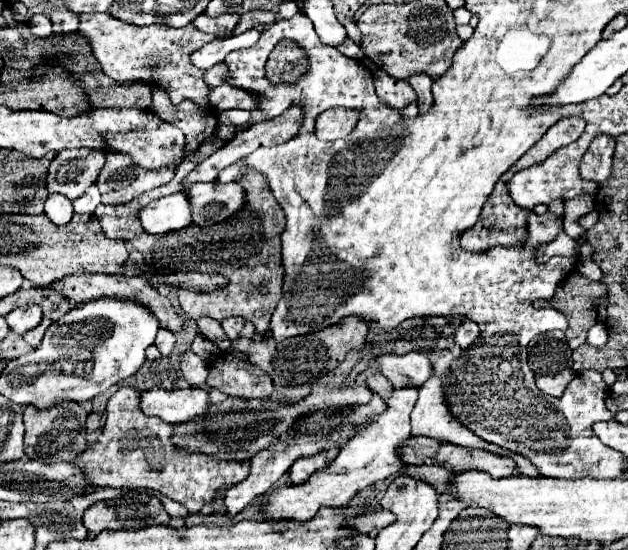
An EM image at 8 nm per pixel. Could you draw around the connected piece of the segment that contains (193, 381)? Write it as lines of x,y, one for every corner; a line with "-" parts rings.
188,351
188,353
182,357
180,369
182,369
182,373
184,373
184,379
186,379
190,385
204,385
206,375
208,375
208,363
206,363
204,359
200,359
198,355
194,355
192,351

